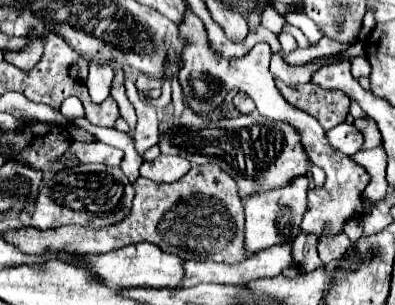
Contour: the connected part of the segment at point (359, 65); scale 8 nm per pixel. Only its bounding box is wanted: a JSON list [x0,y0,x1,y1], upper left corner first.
[350,56,370,78]

